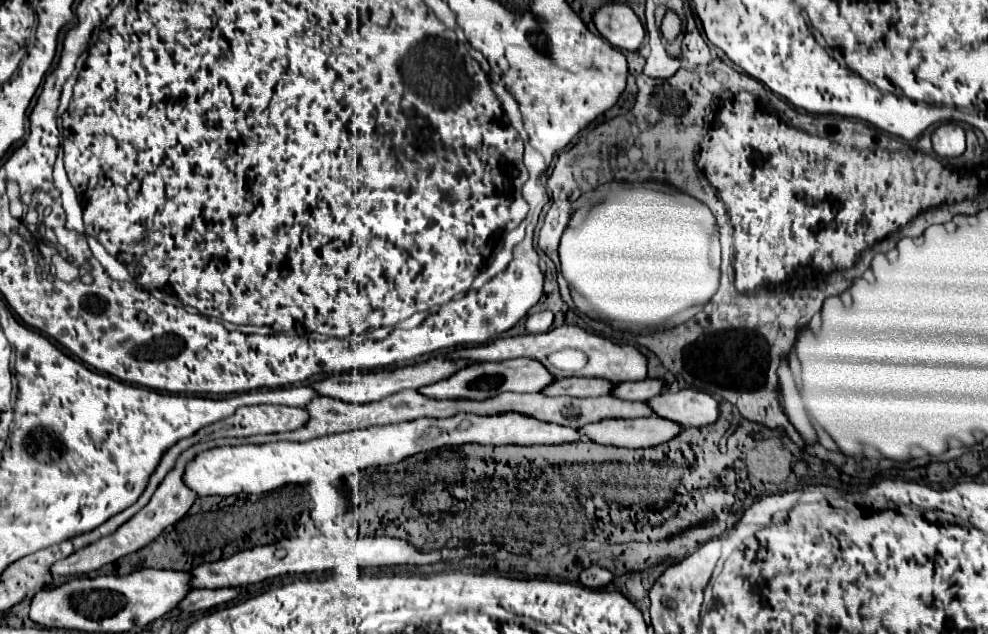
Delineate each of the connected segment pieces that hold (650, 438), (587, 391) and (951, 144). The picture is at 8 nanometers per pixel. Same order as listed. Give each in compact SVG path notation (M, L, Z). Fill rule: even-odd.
M650 415L638 419L602 419L584 425L578 431L598 445L640 449L660 445L680 433L680 429L682 427L668 423L668 419L656 419L656 415Z
M568 377L568 379L554 379L546 389L542 389L548 397L568 395L568 397L600 397L612 391L612 383L606 379L588 379L588 377Z
M942 123L932 133L932 149L940 157L958 157L966 149L964 129L958 123Z

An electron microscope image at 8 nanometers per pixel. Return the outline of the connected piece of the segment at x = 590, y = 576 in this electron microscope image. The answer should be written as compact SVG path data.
M590 565L580 573L580 583L586 587L592 587L592 589L598 589L598 587L608 585L612 581L612 577L614 575L608 569L598 567L598 565Z

